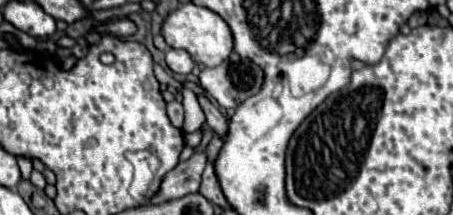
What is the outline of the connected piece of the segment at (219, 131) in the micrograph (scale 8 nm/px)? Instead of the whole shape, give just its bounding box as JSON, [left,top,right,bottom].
[199,96,227,140]

